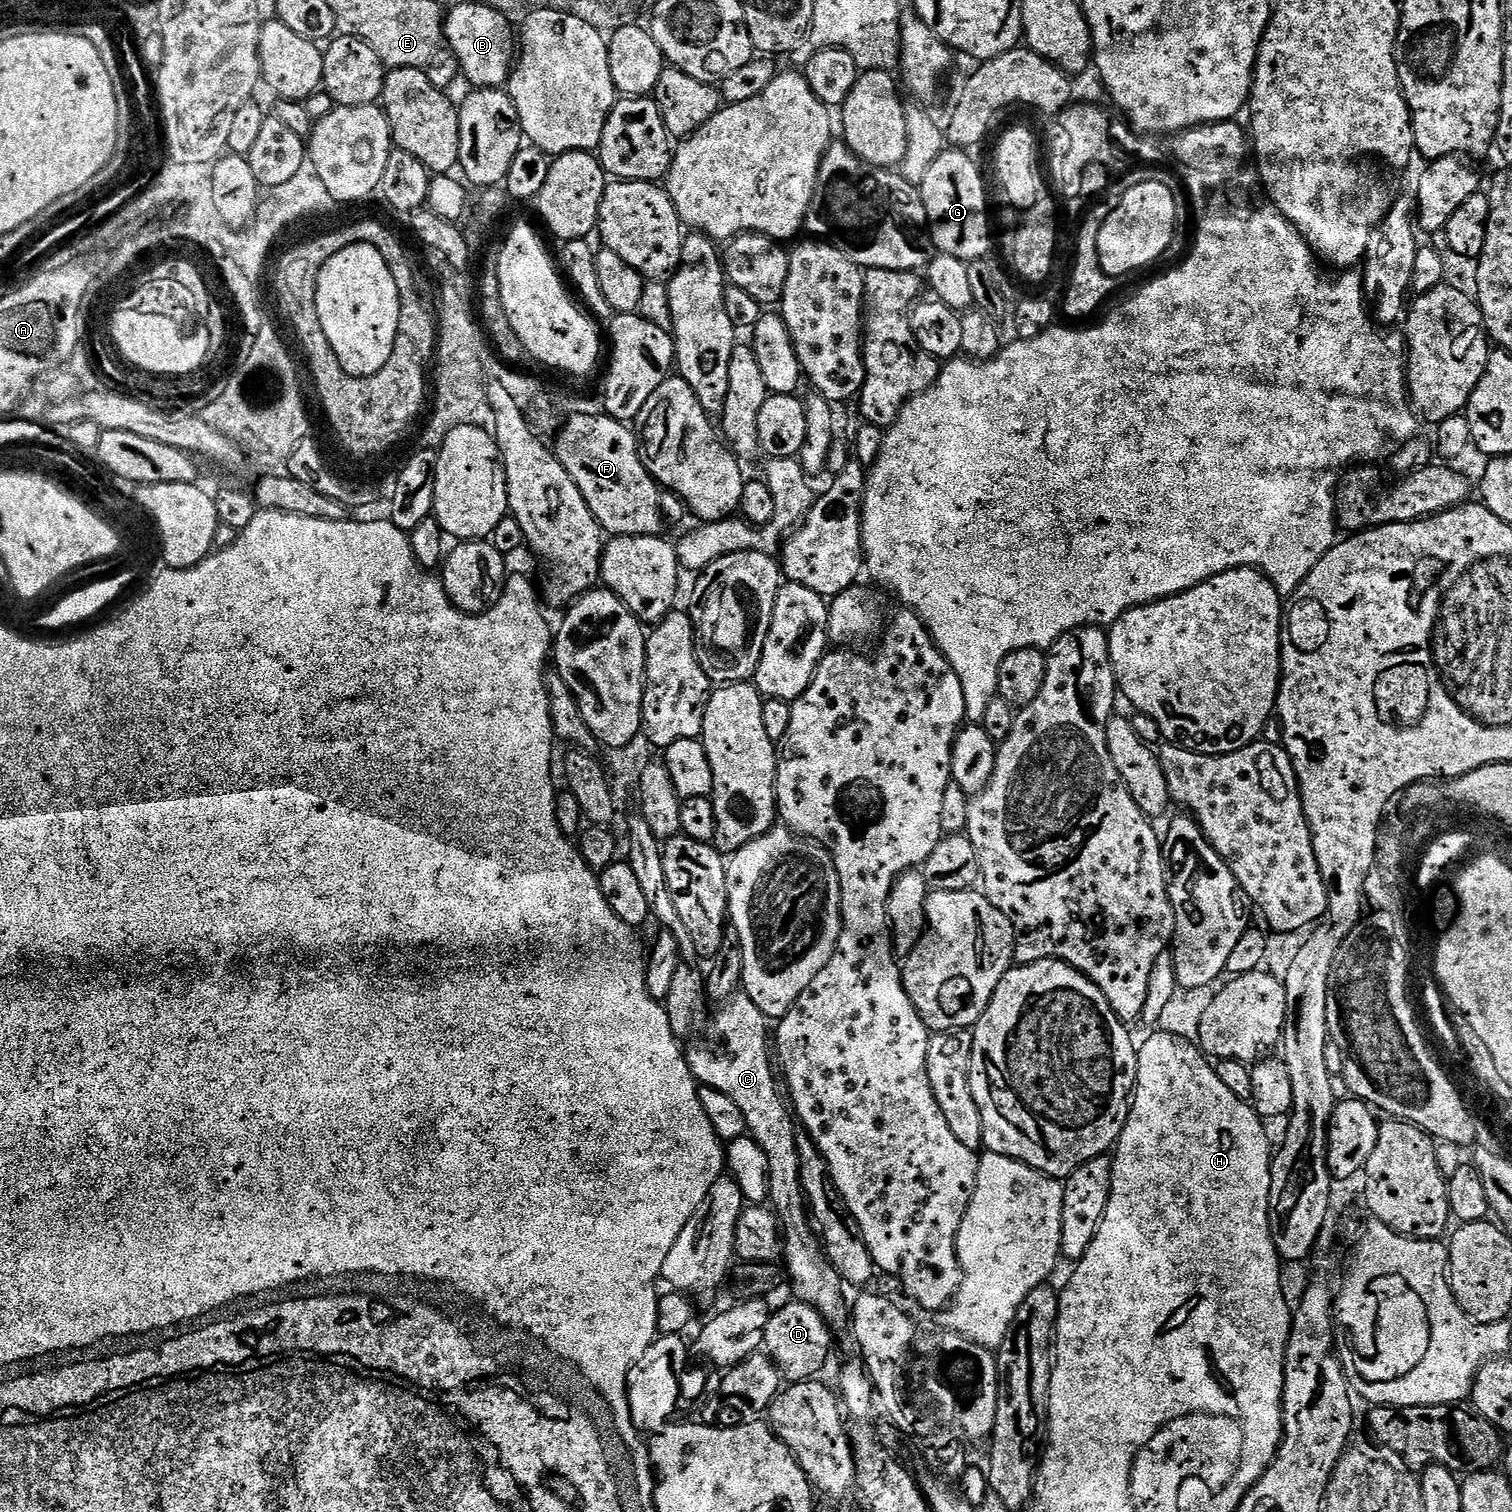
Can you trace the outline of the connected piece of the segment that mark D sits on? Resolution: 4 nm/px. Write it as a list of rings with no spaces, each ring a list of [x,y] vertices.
[[[793,1299],[773,1311],[766,1322],[763,1351],[776,1363],[776,1369],[789,1385],[798,1384],[819,1377],[828,1355],[832,1352],[833,1329],[810,1305]]]

